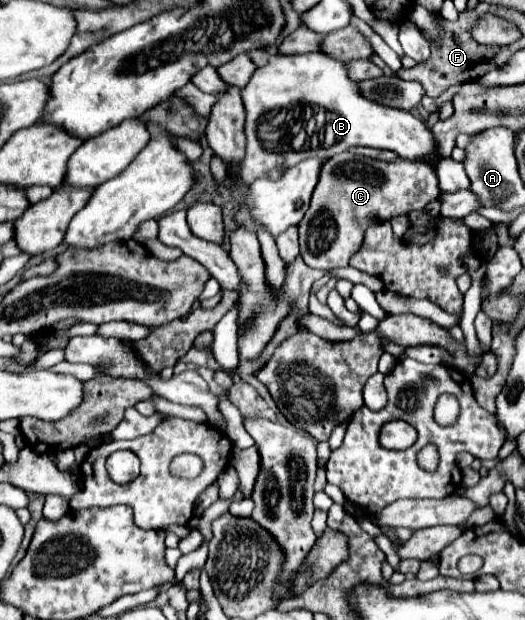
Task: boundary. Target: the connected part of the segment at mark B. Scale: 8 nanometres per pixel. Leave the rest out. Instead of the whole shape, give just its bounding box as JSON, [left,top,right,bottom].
[242,54,470,192]

